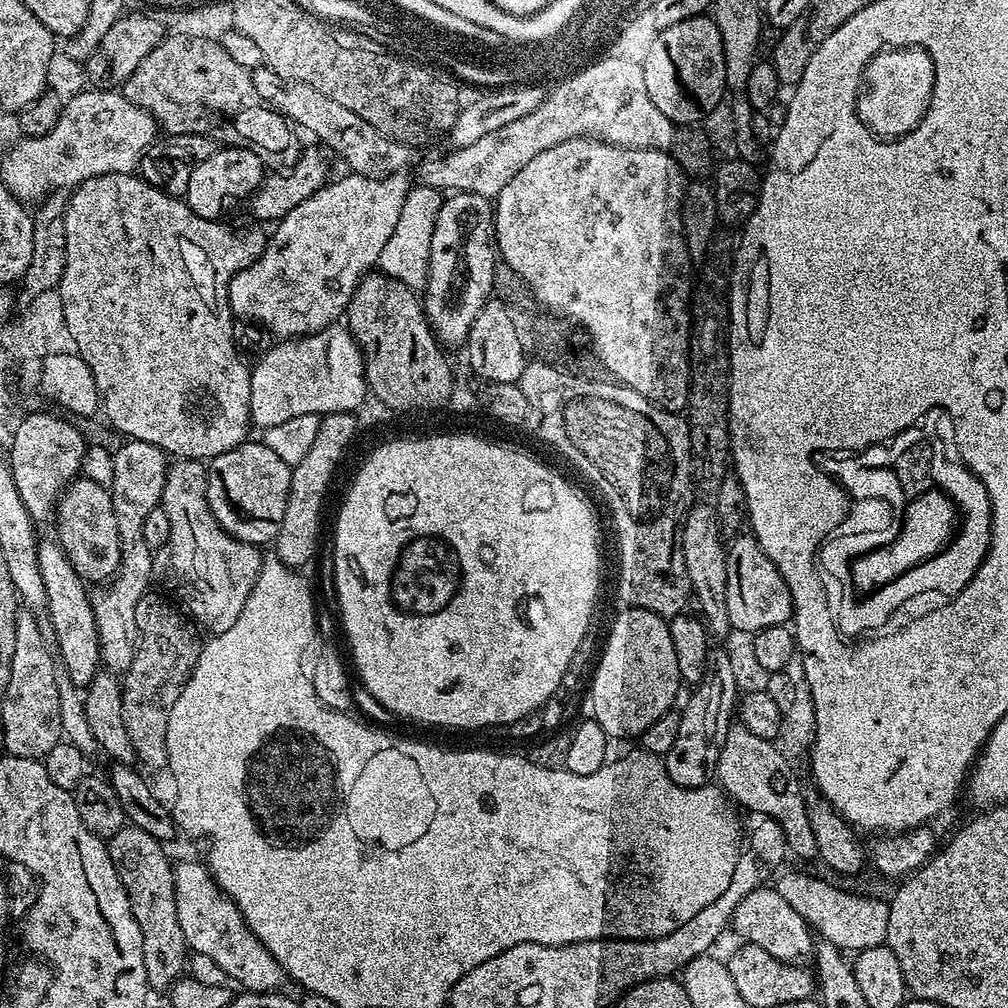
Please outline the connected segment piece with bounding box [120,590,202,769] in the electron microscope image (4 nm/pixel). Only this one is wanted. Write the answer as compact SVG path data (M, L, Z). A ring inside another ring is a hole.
M155 591L145 592L144 597L138 602L138 610L134 614L136 649L127 672L123 673L120 693L122 718L126 722L126 734L130 734L130 742L134 742L136 760L150 768L163 769L168 763L166 726L170 722L170 710L174 710L174 702L178 702L178 694L182 694L186 682L192 677L192 671L200 657L202 640L201 637L196 637L197 629L190 623L189 617L167 595Z

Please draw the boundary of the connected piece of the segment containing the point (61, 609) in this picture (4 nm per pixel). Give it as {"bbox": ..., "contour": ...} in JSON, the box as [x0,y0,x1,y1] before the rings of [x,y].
{"bbox":[37,538,102,690],"contour":[[[49,538],[49,540],[41,539],[39,541],[37,558],[48,599],[46,620],[52,623],[52,632],[56,635],[57,645],[55,644],[55,647],[58,649],[59,663],[76,688],[79,690],[87,689],[88,683],[96,677],[102,664],[100,635],[94,618],[89,589],[86,587],[85,580],[76,573],[70,558],[55,539]]]}

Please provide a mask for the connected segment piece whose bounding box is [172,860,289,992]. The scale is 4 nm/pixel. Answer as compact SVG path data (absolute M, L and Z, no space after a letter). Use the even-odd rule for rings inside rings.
M184 860L173 867L174 890L178 902L178 926L182 926L184 941L189 949L198 954L207 954L222 966L229 981L237 980L241 989L249 992L280 992L283 984L289 983L282 966L262 946L262 942L252 933L244 921L240 907L216 884L207 863Z

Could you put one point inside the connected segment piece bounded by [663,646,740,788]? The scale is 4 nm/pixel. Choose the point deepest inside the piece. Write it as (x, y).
(704, 719)

